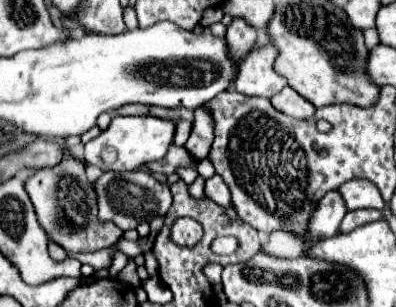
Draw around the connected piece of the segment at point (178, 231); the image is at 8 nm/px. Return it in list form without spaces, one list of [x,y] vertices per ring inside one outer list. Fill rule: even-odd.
[[[180,218],[172,226],[172,240],[176,244],[196,244],[200,236],[202,236],[202,228],[192,218]]]

